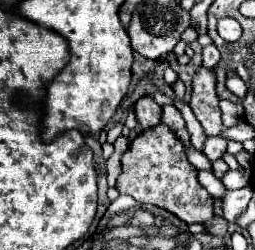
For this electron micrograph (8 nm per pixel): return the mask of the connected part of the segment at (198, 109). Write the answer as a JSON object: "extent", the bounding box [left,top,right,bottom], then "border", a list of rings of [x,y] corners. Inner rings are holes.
{"extent":[188,67,224,137],"border":[[[200,67],[192,79],[192,97],[188,105],[192,107],[194,117],[200,121],[208,137],[218,135],[224,129],[218,101],[220,99],[214,89],[214,73]]]}

